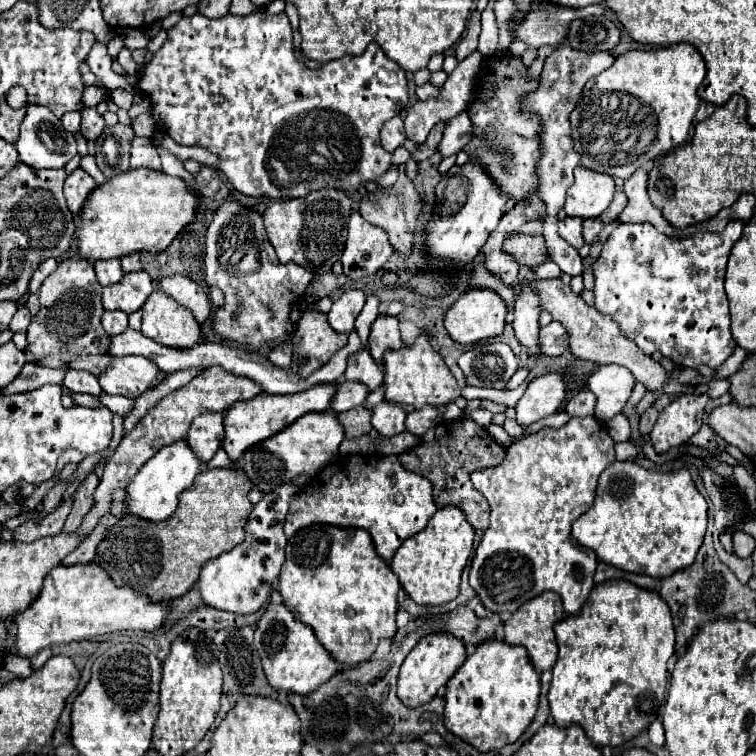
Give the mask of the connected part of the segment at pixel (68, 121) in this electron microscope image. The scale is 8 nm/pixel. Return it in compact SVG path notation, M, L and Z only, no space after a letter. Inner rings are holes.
M80 112L64 114L62 116L62 126L72 134L80 134Z

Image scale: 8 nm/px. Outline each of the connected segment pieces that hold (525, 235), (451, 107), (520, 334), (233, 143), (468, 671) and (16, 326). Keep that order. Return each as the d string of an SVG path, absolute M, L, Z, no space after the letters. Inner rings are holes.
M542 220L524 224L522 228L514 230L504 242L502 250L514 256L520 266L530 266L536 268L538 264L548 260L546 254L546 244L542 236Z
M474 52L470 54L466 60L462 60L456 70L448 76L448 80L444 82L440 94L436 98L428 98L428 100L418 100L414 106L410 106L406 110L406 118L404 118L404 124L406 124L406 136L416 142L416 144L422 144L428 136L428 132L434 128L434 124L438 122L448 122L450 118L458 116L468 104L470 104L470 98L472 98L472 90L474 90L474 84L478 80L478 74L484 66L484 56L480 52Z
M522 292L522 296L518 298L518 304L514 306L514 332L520 344L524 344L530 350L530 356L536 358L540 356L538 350L538 316L540 316L540 308L538 308L538 296L534 296L534 292Z
M252 12L248 16L234 16L226 14L222 18L210 20L202 14L194 16L184 16L172 30L168 30L168 38L164 46L154 54L152 62L144 66L140 74L140 92L146 94L152 102L152 114L164 124L168 136L172 136L178 144L186 146L202 146L214 154L218 154L220 164L218 170L226 174L226 178L232 182L232 186L246 194L246 196L264 196L264 198L274 198L274 200L288 200L288 198L302 198L312 190L320 188L344 188L344 190L354 190L360 184L370 184L372 180L380 178L386 174L390 168L390 158L392 154L386 152L380 146L380 128L384 122L400 114L406 104L408 104L408 84L406 84L406 74L404 70L386 54L378 44L368 44L366 52L360 56L344 56L340 60L326 62L322 68L308 68L302 62L296 60L294 50L292 50L292 28L290 20L284 12L280 14L268 14L268 12Z
M498 640L476 646L446 686L446 728L480 752L500 750L516 742L534 720L540 696L540 676L530 664L526 648Z
M20 306L18 312L14 314L12 322L10 322L10 330L12 332L26 332L26 328L30 326L30 320L32 320L32 314L28 312L28 308Z

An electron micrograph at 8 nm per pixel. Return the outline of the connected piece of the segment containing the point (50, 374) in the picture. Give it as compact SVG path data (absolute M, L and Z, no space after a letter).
M28 362L28 364L24 364L18 378L12 384L8 384L2 392L4 394L18 394L18 392L36 390L48 382L62 384L64 374L66 374L66 370L62 370L62 368L44 368L44 366L36 366L36 364Z

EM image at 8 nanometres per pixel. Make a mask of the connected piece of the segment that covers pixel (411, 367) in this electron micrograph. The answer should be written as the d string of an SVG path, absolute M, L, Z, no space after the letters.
M420 334L412 346L404 346L398 352L386 352L384 356L384 388L386 400L396 404L410 404L414 408L422 408L426 404L438 408L462 396L462 390L452 376L450 368L444 364L440 352L436 352L430 344L428 334Z

